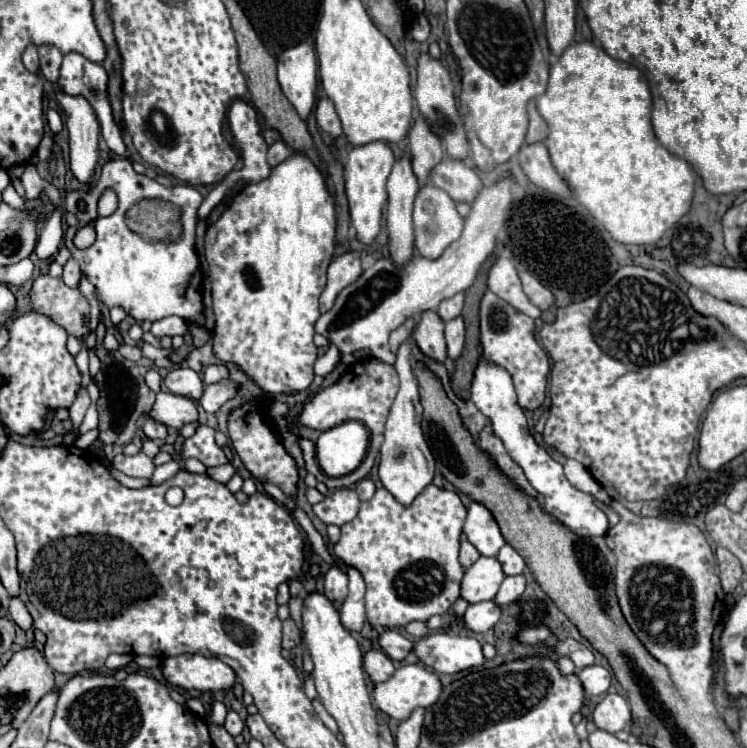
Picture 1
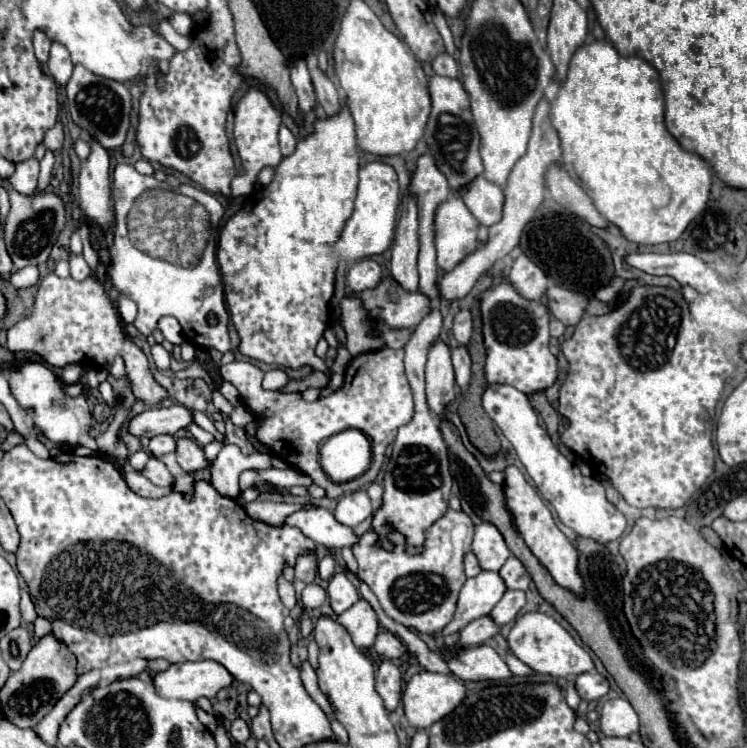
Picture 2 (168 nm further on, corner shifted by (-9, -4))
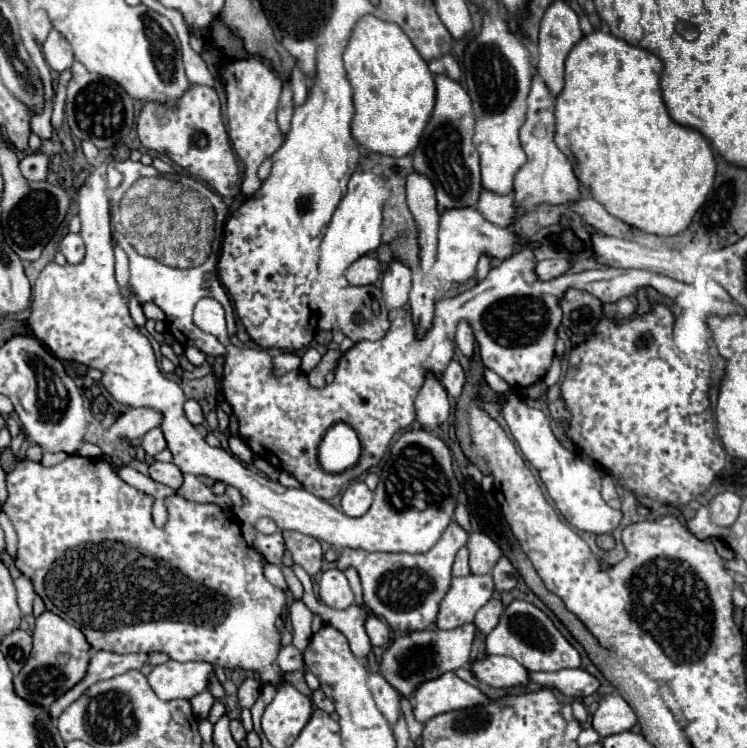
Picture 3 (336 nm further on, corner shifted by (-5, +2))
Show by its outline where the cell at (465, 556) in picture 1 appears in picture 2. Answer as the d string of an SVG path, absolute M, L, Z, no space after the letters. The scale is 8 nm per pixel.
M468 552L468 554L466 554L466 558L464 558L464 570L466 570L466 576L468 576L468 578L472 578L472 576L480 574L478 560L476 560L476 556L474 556L472 552Z

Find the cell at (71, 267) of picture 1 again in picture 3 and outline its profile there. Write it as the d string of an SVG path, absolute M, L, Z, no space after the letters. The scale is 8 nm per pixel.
M66 234L60 242L60 252L66 256L68 264L80 264L84 260L84 242L78 234Z

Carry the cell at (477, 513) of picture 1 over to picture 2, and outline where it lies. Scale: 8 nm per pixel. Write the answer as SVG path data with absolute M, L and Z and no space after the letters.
M482 522L480 526L476 526L472 552L476 554L482 570L494 572L498 572L500 566L504 566L504 562L510 558L510 550L502 534L490 522Z

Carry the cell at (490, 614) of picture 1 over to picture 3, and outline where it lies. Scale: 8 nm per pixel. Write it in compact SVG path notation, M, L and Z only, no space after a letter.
M464 624L452 630L440 630L440 628L428 628L420 632L410 632L406 636L396 638L384 652L382 656L382 668L380 672L384 678L406 698L412 696L412 692L422 684L424 680L436 678L444 672L458 670L470 662L470 648L476 636L476 626Z

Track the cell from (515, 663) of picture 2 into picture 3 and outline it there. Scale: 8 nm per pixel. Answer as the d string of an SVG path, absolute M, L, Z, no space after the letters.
M584 668L574 670L558 670L558 672L528 672L530 680L546 686L546 688L558 688L562 694L572 698L586 698L594 694L600 686L598 678L586 672Z

